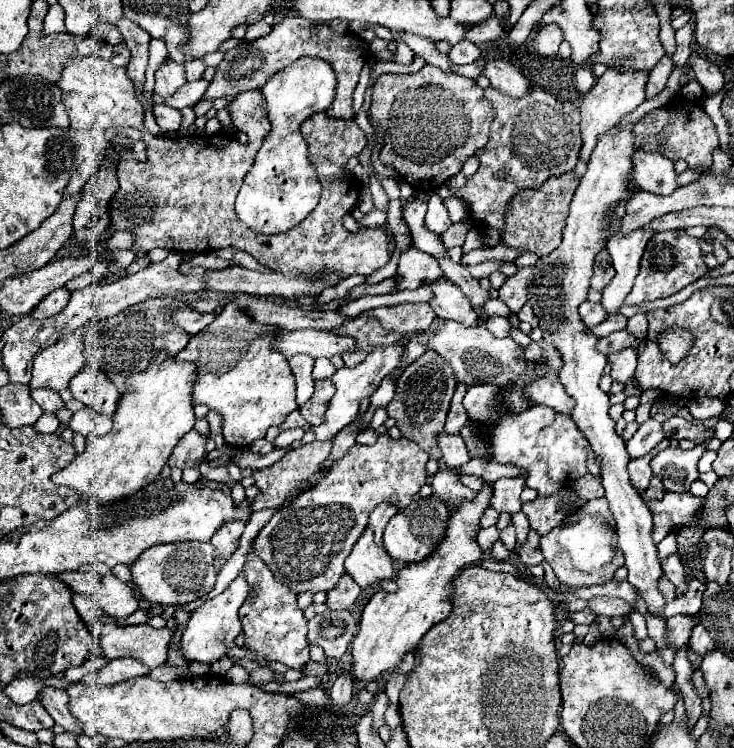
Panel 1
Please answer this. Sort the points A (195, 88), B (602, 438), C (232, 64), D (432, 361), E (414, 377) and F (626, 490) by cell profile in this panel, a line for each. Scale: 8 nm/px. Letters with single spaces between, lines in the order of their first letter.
A
B F
C
D E

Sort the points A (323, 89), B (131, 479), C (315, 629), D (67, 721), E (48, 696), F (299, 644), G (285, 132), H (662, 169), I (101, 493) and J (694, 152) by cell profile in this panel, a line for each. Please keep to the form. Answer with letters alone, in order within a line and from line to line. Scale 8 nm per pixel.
A G
B I
C
D E
F
H
J

